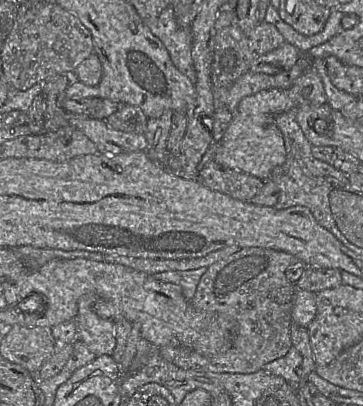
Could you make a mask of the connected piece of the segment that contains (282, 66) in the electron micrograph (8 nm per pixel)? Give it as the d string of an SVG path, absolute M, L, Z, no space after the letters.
M285 42L274 51L256 56L250 65L249 71L275 75L289 70L302 55L303 53L296 46Z

